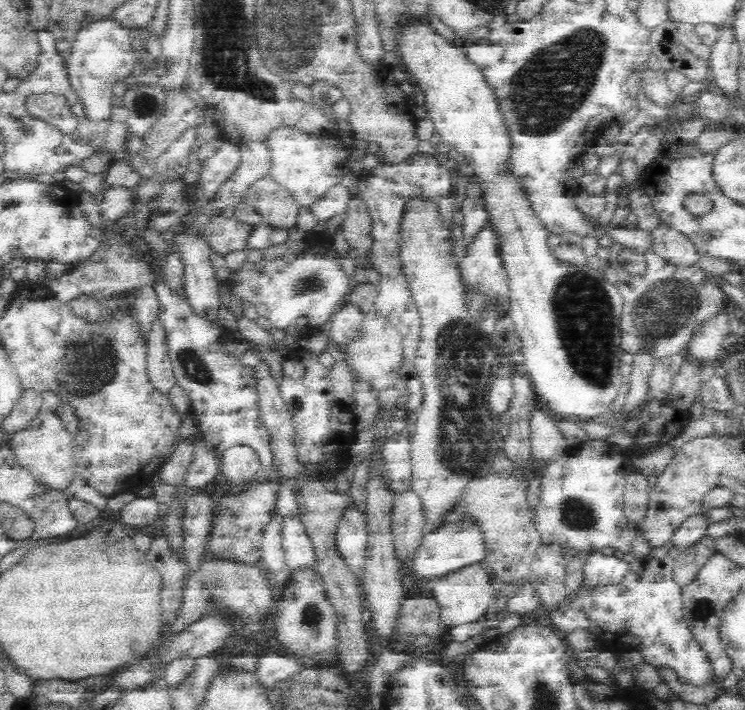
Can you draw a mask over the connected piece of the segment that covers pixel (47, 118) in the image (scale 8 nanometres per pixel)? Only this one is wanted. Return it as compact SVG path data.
M48 92L30 95L26 98L24 106L34 118L47 122L51 129L58 129L64 134L72 134L78 126L77 116L71 111L63 94Z

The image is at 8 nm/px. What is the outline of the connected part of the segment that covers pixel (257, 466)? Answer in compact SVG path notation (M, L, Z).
M234 444L222 452L219 459L220 472L230 488L247 485L262 474L261 462L251 446Z

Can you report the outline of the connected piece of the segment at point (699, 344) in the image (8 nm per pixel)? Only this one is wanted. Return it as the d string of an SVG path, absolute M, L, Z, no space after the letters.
M727 310L720 311L716 316L712 316L706 322L703 322L693 334L693 338L689 343L689 349L686 351L687 355L694 361L701 364L706 362L716 361L721 358L718 354L720 352L720 342L728 336L728 314Z

